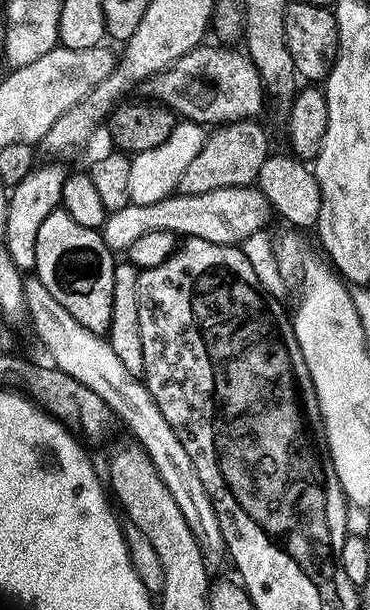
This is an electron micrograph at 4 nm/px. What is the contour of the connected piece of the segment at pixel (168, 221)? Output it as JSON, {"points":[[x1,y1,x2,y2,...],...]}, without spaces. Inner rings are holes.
{"points":[[229,187,201,195,172,195,148,205,129,204,115,213,108,212,101,232,103,242,113,251,127,250,134,240,148,231,169,231,183,239,196,237,218,245,238,246,254,238,258,234,255,232,270,217,273,217,271,205,258,188]]}

